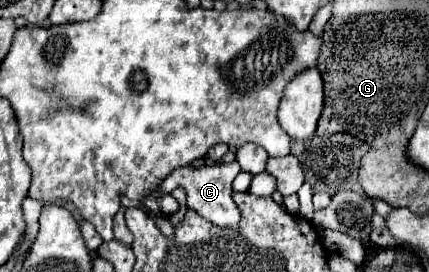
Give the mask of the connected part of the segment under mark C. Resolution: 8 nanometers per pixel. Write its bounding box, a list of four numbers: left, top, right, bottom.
[161,161,241,225]

